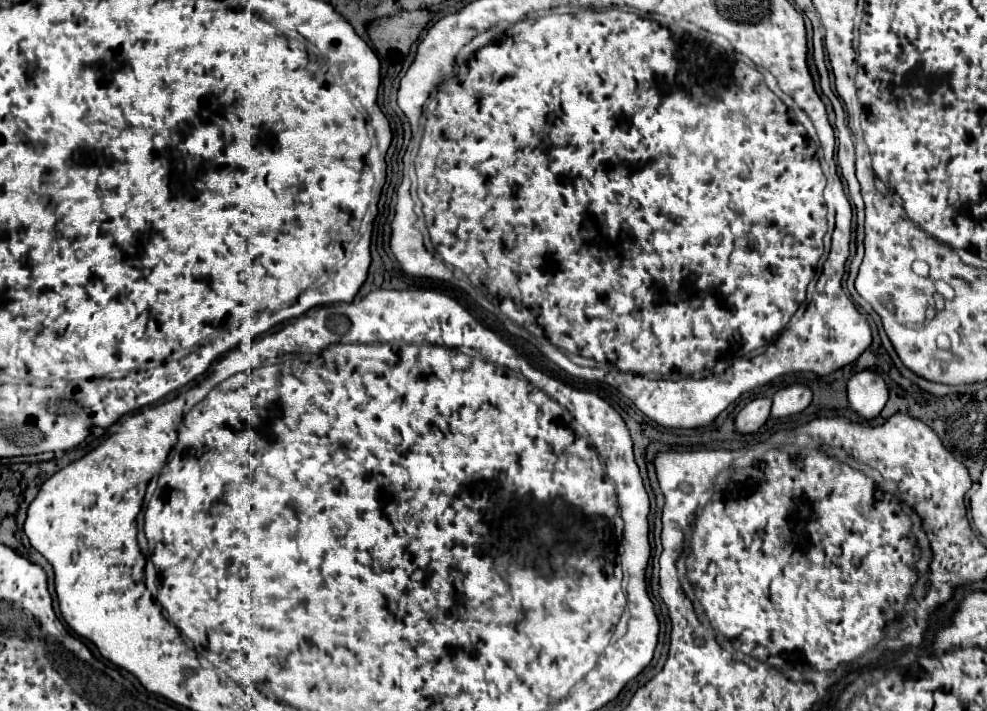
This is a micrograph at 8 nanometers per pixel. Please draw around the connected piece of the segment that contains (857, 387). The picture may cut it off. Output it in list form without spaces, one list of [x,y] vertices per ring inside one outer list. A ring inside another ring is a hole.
[[[874,371],[856,373],[848,381],[848,403],[858,417],[866,421],[876,419],[884,409],[886,401],[888,401],[886,383],[882,383],[882,377],[878,377]]]

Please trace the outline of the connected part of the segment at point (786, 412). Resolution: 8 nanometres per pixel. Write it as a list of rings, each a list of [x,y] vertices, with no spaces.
[[[804,385],[784,387],[784,389],[776,391],[776,395],[772,399],[770,417],[782,419],[782,417],[802,413],[810,405],[810,401],[812,401],[812,391],[808,387],[804,387]]]

